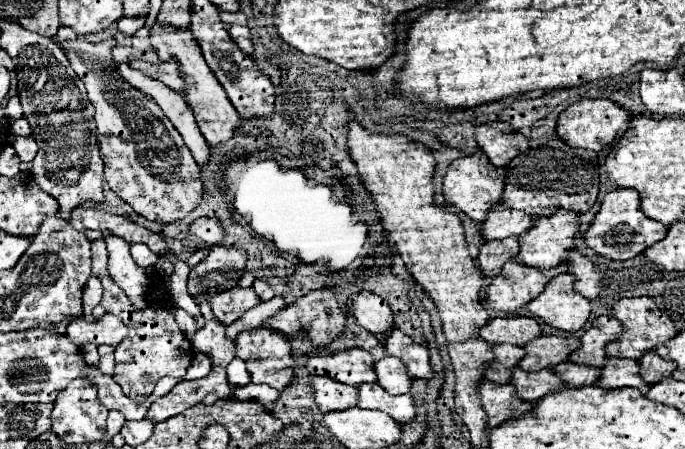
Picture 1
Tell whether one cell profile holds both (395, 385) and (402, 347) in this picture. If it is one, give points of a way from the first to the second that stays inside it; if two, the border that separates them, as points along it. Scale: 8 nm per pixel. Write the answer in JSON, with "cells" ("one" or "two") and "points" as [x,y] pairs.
{"cells":"two","points":[[387,355],[398,357],[406,365],[406,368],[408,369],[408,374],[410,374],[412,378]]}

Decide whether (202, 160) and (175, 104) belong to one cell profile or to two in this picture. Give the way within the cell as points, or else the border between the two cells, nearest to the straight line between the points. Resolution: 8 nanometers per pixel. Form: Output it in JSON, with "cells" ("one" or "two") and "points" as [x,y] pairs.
{"cells":"one","points":[[178,121]]}

